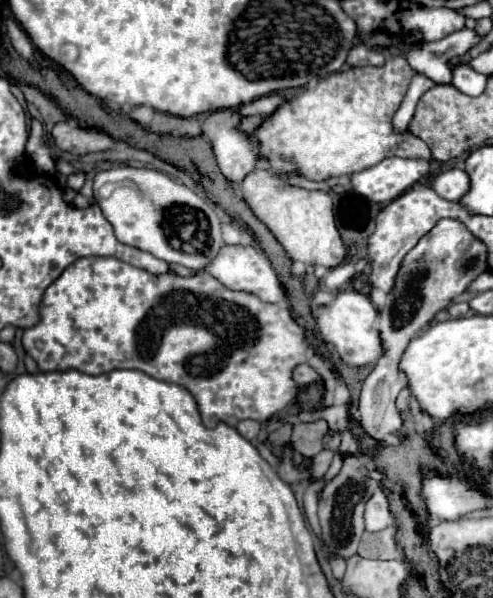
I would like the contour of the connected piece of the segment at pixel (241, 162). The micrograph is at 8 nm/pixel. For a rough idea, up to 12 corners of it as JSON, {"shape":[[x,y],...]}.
{"shape":[[231,109],[211,113],[203,135],[231,183],[257,165],[257,143],[235,131]]}

